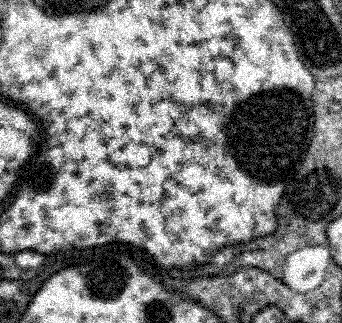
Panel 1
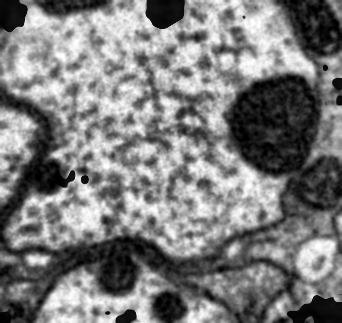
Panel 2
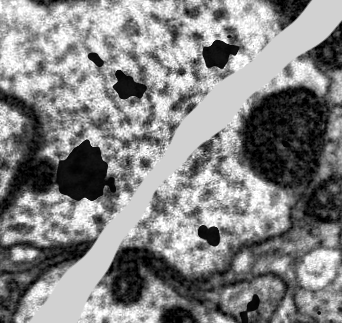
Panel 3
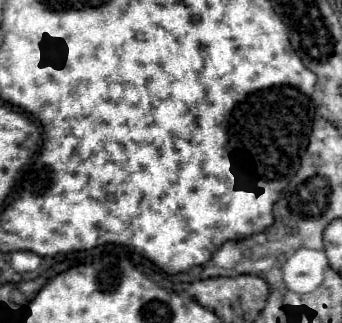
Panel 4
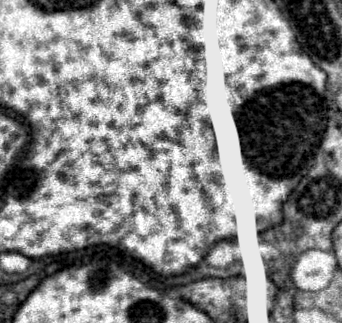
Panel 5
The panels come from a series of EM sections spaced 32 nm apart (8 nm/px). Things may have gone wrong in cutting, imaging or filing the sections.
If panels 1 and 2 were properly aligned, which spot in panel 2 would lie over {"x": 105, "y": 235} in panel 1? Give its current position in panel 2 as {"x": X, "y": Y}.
{"x": 114, "y": 231}

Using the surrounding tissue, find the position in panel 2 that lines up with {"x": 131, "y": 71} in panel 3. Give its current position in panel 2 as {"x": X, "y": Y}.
{"x": 140, "y": 74}

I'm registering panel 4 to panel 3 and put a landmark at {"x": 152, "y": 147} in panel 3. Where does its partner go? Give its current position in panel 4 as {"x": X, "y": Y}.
{"x": 151, "y": 152}

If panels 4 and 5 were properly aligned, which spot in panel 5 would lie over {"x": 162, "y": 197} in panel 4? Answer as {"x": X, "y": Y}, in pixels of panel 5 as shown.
{"x": 155, "y": 198}

